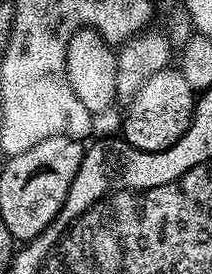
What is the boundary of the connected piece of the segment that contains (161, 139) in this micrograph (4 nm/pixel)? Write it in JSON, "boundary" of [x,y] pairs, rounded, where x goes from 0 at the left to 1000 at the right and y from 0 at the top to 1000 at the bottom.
{"boundary":[[[788,248],[736,263],[679,321],[660,321],[660,339],[642,347],[642,365],[623,365],[594,391],[594,434],[575,445],[571,500],[590,518],[632,533],[651,547],[693,547],[722,562],[741,547],[783,547],[896,460],[915,431],[915,380],[925,369],[925,332],[887,321],[868,296],[868,277],[835,248]]]}

